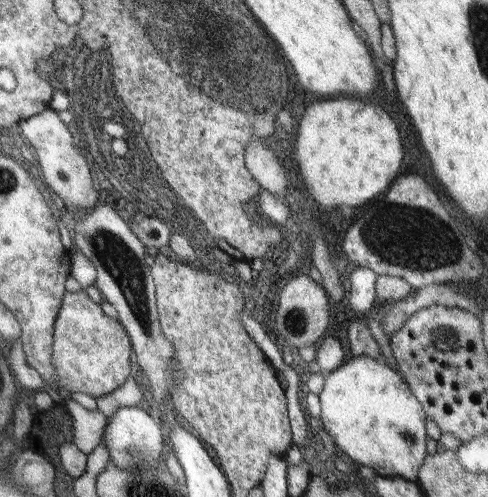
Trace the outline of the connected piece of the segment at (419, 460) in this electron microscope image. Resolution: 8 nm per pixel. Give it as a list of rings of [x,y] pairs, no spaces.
[[[354,357],[347,364],[326,374],[326,381],[319,397],[322,405],[319,423],[354,463],[370,466],[382,477],[400,476],[410,481],[418,480],[418,469],[427,457],[427,414],[398,372],[381,364],[380,359]]]

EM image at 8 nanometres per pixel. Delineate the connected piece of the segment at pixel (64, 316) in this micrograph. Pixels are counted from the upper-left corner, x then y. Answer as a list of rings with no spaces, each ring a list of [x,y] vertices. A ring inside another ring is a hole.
[[[84,290],[65,291],[54,320],[52,365],[57,384],[64,393],[84,392],[94,399],[111,394],[127,382],[132,347],[126,329],[102,311]]]

